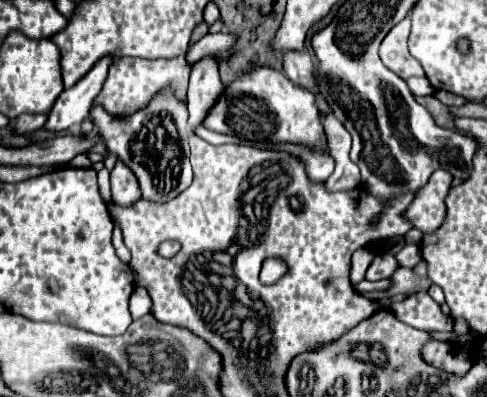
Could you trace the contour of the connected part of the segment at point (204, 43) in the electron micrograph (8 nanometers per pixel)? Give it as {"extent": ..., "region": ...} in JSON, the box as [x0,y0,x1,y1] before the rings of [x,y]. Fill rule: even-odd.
{"extent":[186,32,236,64],"region":[[[218,32],[218,34],[206,34],[204,38],[200,38],[198,42],[194,42],[190,46],[190,50],[186,52],[186,62],[188,64],[194,64],[198,62],[200,58],[208,56],[210,52],[224,52],[226,48],[230,48],[234,44],[236,36],[234,34],[228,34],[228,32]]]}

